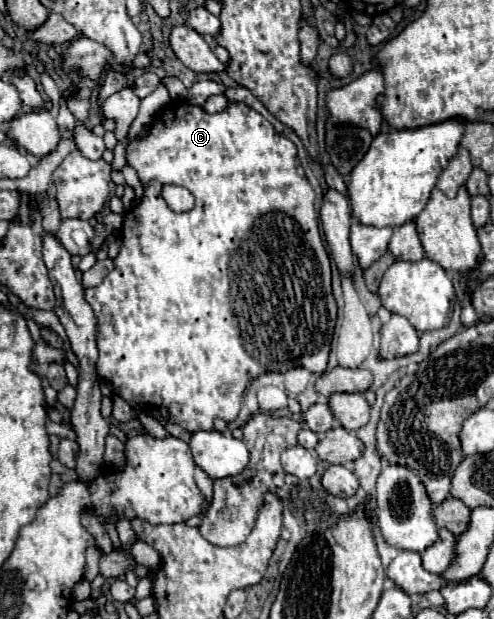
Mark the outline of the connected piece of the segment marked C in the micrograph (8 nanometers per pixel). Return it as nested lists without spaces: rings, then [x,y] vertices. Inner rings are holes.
[[[174,100],[170,102],[170,108],[164,110],[156,120],[154,124],[148,128],[148,134],[146,138],[142,140],[132,140],[128,144],[128,154],[126,154],[126,160],[128,164],[132,164],[138,172],[138,178],[140,182],[144,184],[144,198],[140,200],[138,206],[134,206],[132,210],[126,212],[126,218],[124,218],[124,224],[122,224],[122,246],[120,246],[120,252],[114,260],[114,270],[102,280],[102,284],[98,284],[96,288],[86,288],[86,300],[90,302],[90,306],[94,308],[96,312],[96,318],[98,318],[98,350],[100,350],[100,358],[98,358],[98,374],[106,380],[110,380],[116,388],[118,388],[118,394],[136,410],[142,410],[142,408],[148,408],[148,406],[164,406],[170,414],[170,422],[174,424],[180,424],[182,428],[186,428],[188,432],[198,432],[198,430],[212,430],[212,422],[214,418],[222,418],[224,422],[230,422],[234,418],[238,418],[238,412],[240,412],[240,404],[242,404],[242,396],[244,396],[244,390],[248,386],[250,380],[254,380],[256,376],[264,374],[264,372],[288,372],[292,368],[306,368],[314,374],[322,374],[326,370],[326,364],[328,364],[328,354],[330,354],[330,340],[332,340],[332,332],[334,332],[334,322],[336,322],[336,302],[334,302],[334,296],[332,296],[332,288],[330,288],[330,258],[328,258],[328,252],[322,244],[322,238],[320,238],[319,229],[319,214],[314,208],[314,190],[312,186],[308,184],[308,180],[304,176],[298,176],[296,174],[296,146],[282,134],[278,134],[274,130],[274,126],[260,114],[256,112],[254,108],[250,108],[248,104],[244,102],[230,102],[230,106],[224,110],[224,112],[216,112],[216,114],[206,114],[200,106],[192,106],[188,104],[186,100]],[[164,184],[178,184],[178,186],[184,186],[192,192],[194,196],[194,208],[188,210],[188,212],[174,212],[168,208],[168,204],[164,202],[160,190]]]

